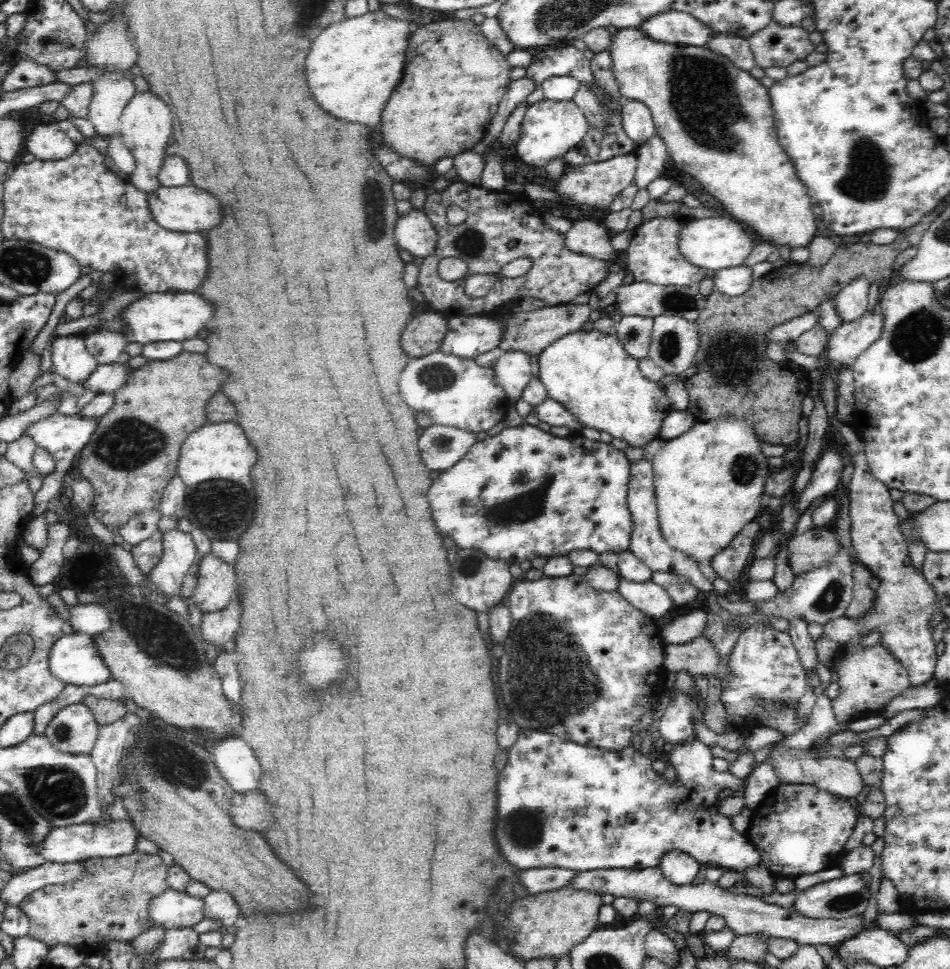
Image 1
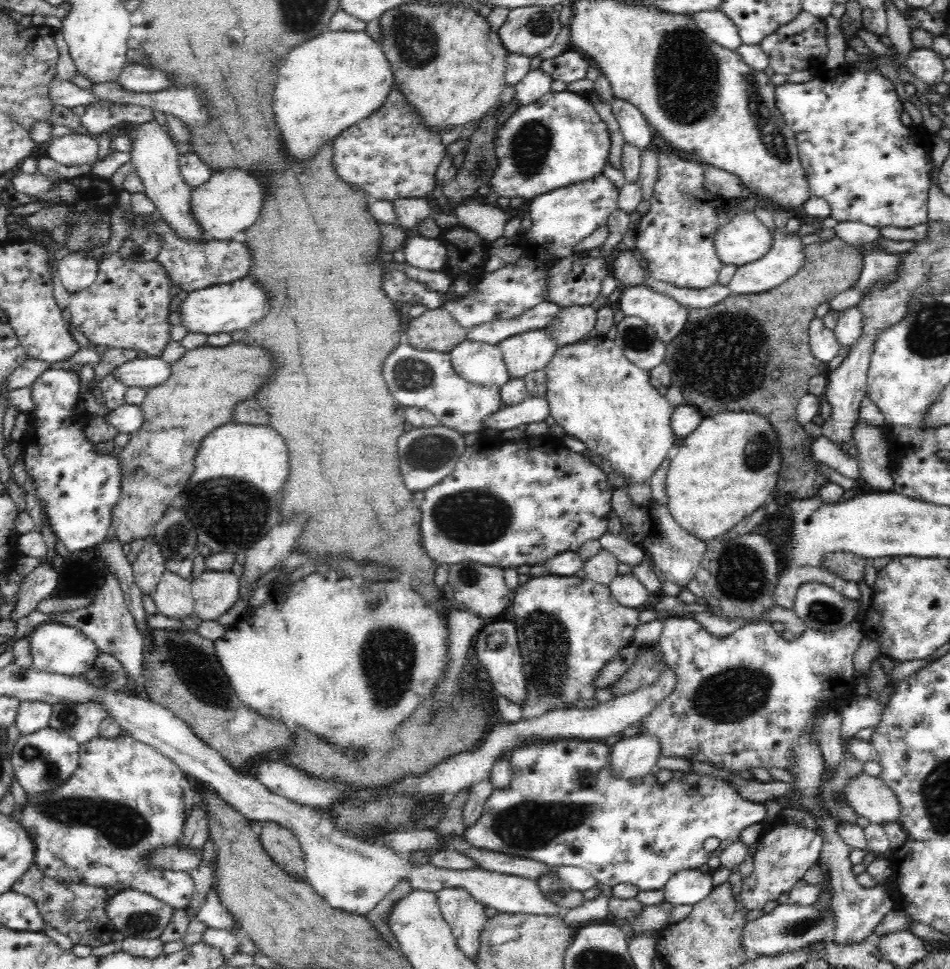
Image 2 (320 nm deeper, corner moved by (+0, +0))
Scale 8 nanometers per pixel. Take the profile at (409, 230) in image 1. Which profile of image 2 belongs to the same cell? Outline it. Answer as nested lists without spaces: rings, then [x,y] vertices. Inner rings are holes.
[[[422,235],[407,238],[403,246],[405,263],[420,270],[442,272],[448,264],[447,248],[440,239],[428,239]]]

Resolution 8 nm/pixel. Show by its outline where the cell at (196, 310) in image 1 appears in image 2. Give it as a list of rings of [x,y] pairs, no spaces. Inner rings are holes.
[[[252,278],[234,279],[226,284],[207,286],[189,293],[181,305],[182,323],[189,332],[201,332],[202,334],[231,333],[235,330],[246,330],[256,320],[264,318],[268,308],[268,296],[264,288]]]

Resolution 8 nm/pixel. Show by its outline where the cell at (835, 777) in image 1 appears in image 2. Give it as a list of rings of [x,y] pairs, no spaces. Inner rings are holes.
[[[864,772],[849,780],[845,799],[858,816],[872,823],[887,825],[900,820],[900,801],[880,776],[872,777]]]

